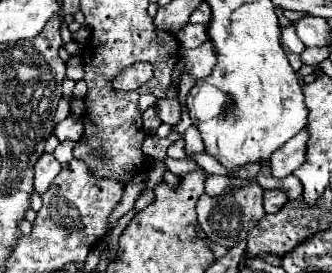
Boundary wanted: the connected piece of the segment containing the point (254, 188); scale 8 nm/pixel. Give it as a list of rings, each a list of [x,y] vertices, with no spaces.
[[[252,181],[246,187],[238,187],[234,191],[234,195],[222,195],[220,199],[214,199],[214,197],[204,193],[196,203],[198,223],[204,227],[206,235],[212,241],[216,241],[224,247],[234,247],[240,241],[244,241],[248,237],[248,233],[258,225],[258,221],[266,215],[262,195],[264,195],[264,189],[256,181]]]

